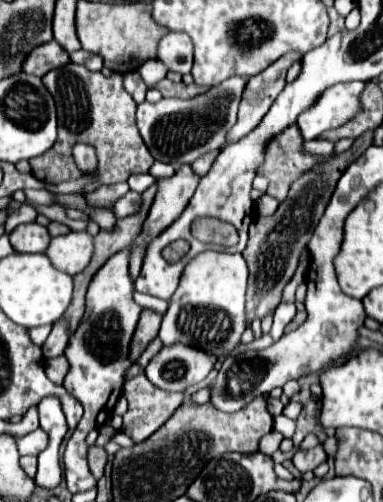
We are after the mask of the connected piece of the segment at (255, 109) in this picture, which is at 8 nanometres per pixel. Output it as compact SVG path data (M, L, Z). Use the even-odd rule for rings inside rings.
M300 51L284 55L276 59L270 67L266 67L262 73L246 79L246 87L244 87L240 111L238 111L238 121L226 135L228 143L236 143L244 135L248 135L248 131L254 129L254 125L262 121L270 105L274 103L274 99L286 85L286 71L300 59L302 59Z

